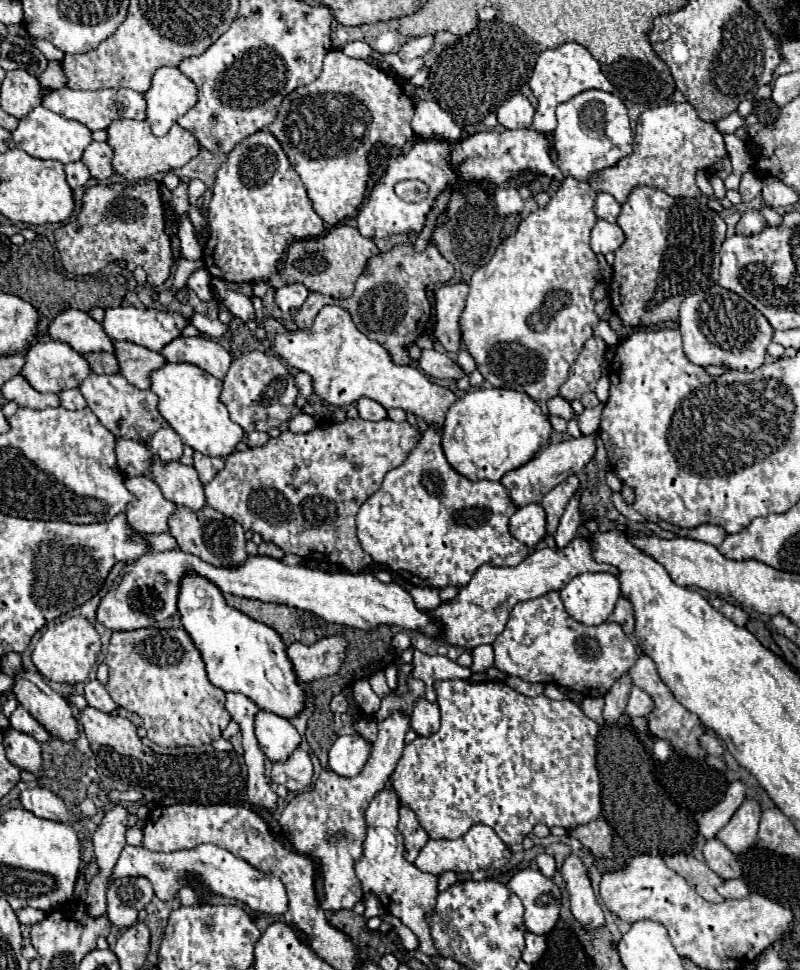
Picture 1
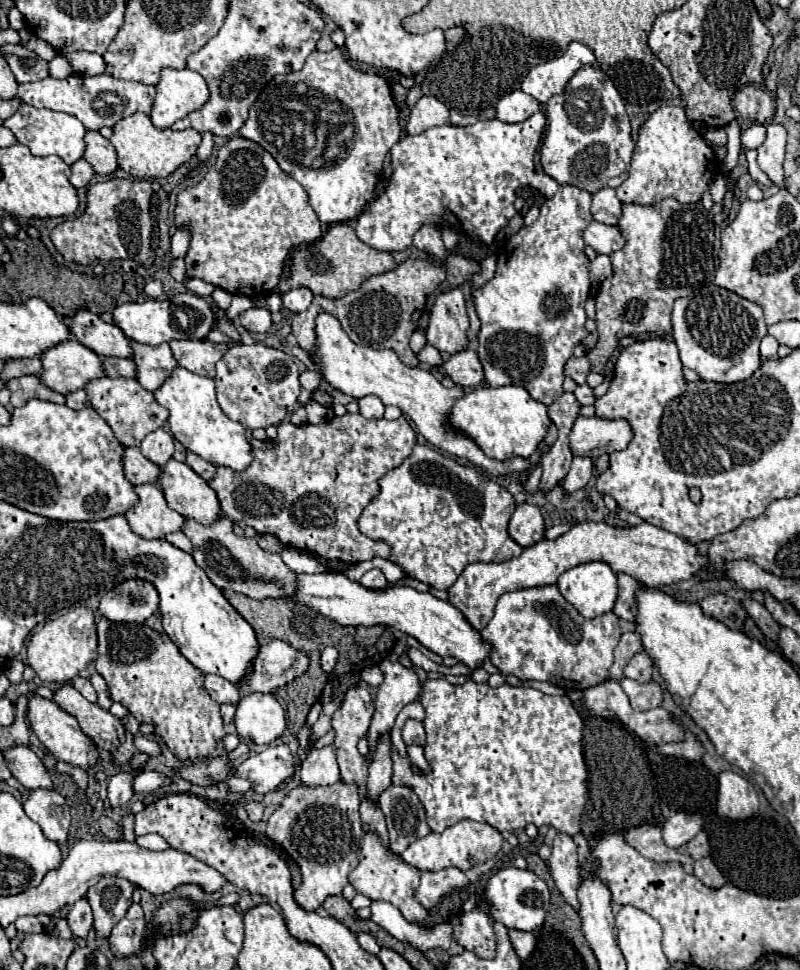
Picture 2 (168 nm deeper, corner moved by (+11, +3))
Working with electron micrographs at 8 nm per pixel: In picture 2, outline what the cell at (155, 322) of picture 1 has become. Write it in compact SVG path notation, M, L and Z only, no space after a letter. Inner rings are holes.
M193 293L175 295L165 301L147 299L143 303L125 303L113 311L115 325L119 325L127 337L147 345L161 345L173 339L205 339L215 327L217 311L203 297Z

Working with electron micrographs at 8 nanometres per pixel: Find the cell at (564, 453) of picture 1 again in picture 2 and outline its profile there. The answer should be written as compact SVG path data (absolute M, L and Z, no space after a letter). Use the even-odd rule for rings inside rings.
M579 415L573 429L573 453L589 453L597 459L603 453L623 451L633 439L633 429L625 419L605 419L605 417L583 417Z

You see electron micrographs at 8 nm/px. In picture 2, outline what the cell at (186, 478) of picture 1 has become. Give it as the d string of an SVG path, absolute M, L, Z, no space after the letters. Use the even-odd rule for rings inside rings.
M171 459L163 467L159 485L165 493L167 505L181 513L185 519L211 525L221 517L217 493L189 465Z

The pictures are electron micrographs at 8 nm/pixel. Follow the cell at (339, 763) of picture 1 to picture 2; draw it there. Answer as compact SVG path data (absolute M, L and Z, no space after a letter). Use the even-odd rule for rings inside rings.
M333 747L315 749L307 753L307 759L301 765L301 783L307 787L333 785L339 781L339 765L333 753Z

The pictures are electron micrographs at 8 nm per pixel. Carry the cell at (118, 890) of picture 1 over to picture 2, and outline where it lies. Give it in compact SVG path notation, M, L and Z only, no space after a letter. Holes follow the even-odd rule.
M101 877L87 891L87 901L93 909L93 929L97 937L109 937L111 929L121 921L131 905L133 885L119 877Z

